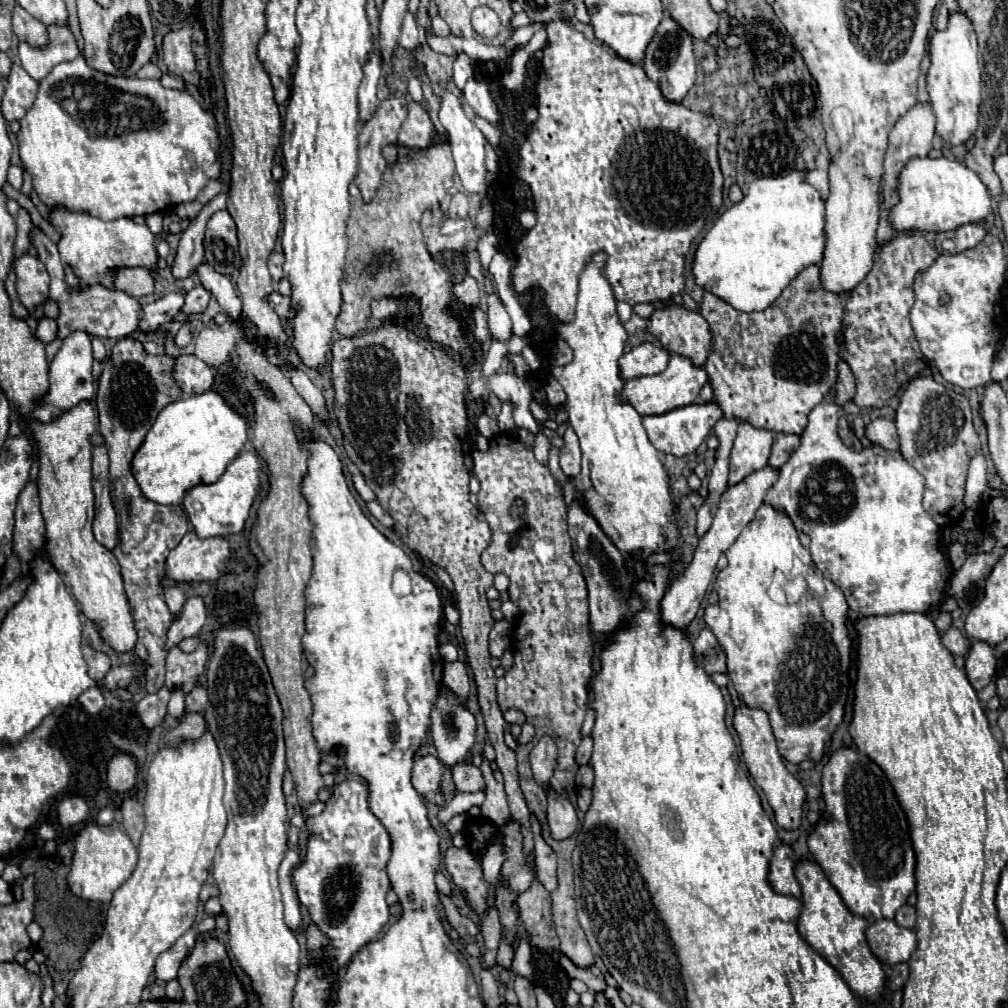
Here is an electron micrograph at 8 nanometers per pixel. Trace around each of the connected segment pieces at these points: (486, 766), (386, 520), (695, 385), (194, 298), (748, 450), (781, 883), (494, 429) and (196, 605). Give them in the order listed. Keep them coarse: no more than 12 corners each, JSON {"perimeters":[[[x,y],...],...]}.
{"perimeters":[[[486,756],[480,770],[486,780],[482,816],[496,828],[510,822],[504,784],[494,780]],[[376,500],[366,502],[374,518],[392,528],[392,518],[382,510]],[[670,356],[654,376],[624,382],[622,398],[640,416],[698,402],[706,370]],[[200,284],[186,292],[184,310],[190,312],[204,312],[212,294]],[[740,424],[728,486],[768,464],[774,432]],[[782,844],[770,860],[768,882],[778,894],[800,898],[794,852]],[[478,418],[478,430],[488,440],[500,434],[496,420]],[[202,596],[188,598],[168,630],[166,648],[196,636],[206,622]]]}

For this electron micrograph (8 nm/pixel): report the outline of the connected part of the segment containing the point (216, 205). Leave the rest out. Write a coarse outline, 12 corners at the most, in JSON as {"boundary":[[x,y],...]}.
{"boundary":[[220,194],[182,232],[172,264],[176,280],[192,276],[206,262],[202,246],[206,222],[226,208]]}

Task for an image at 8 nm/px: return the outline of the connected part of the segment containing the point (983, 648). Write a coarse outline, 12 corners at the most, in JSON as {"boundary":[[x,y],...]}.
{"boundary":[[972,642],[966,676],[980,692],[996,674],[994,650]]}

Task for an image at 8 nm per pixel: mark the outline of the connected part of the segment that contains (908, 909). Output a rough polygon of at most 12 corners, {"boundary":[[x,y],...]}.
{"boundary":[[904,904],[896,912],[896,924],[902,928],[914,928],[916,912]]}

